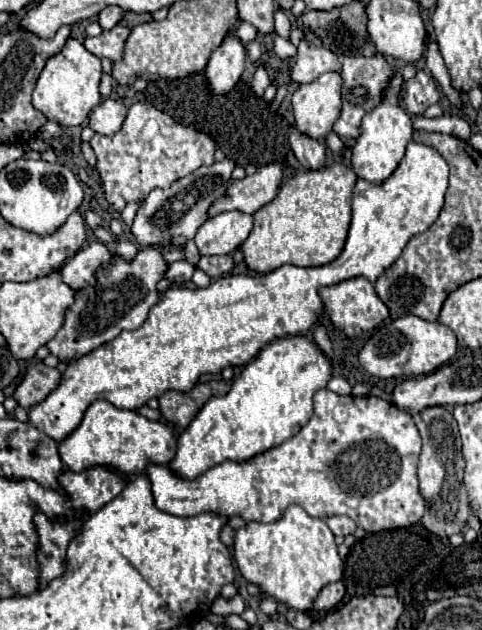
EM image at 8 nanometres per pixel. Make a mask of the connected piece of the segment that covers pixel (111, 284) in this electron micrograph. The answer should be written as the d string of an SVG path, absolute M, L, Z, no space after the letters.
M161 245L141 247L131 261L113 255L113 259L101 265L95 273L97 283L75 293L75 303L67 309L63 327L47 343L51 355L55 355L61 363L69 363L115 339L123 329L137 329L143 325L149 309L159 301L157 283L163 279L167 269L169 263L163 257Z

